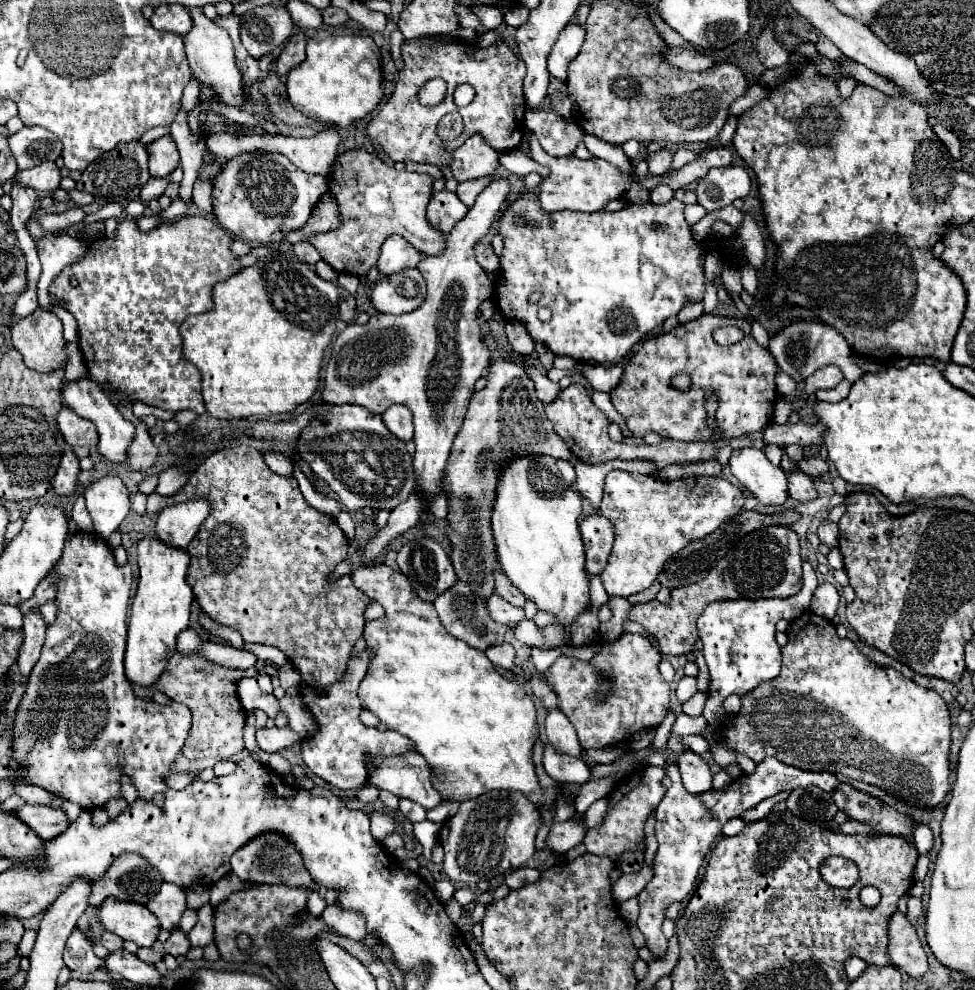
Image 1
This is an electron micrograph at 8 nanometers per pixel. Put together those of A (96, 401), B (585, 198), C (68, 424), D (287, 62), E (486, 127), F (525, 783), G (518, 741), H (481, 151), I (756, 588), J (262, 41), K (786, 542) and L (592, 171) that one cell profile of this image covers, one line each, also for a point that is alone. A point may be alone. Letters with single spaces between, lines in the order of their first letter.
A
B L
C
D
E
F G
H
I K
J

